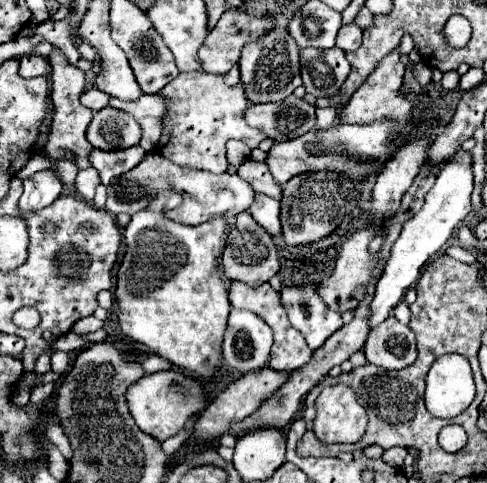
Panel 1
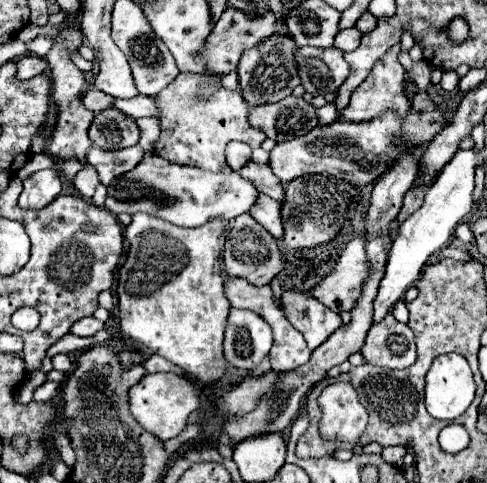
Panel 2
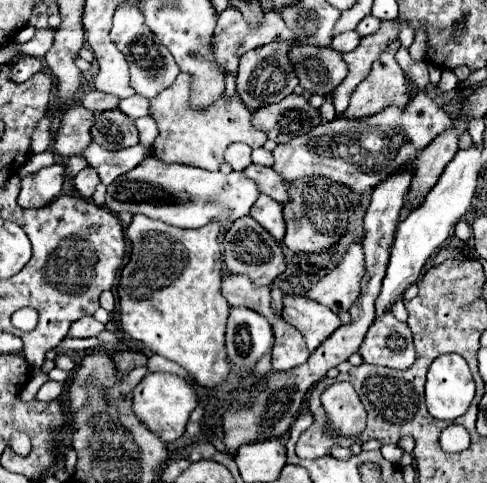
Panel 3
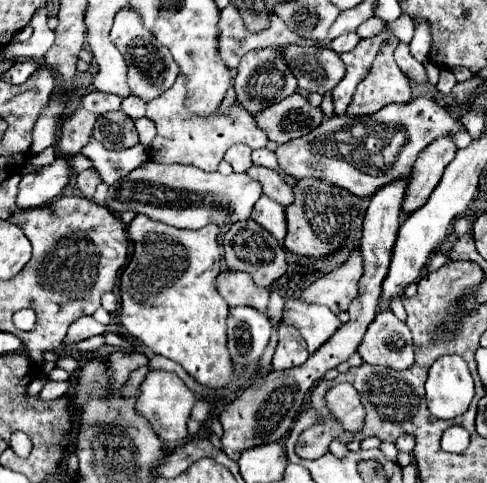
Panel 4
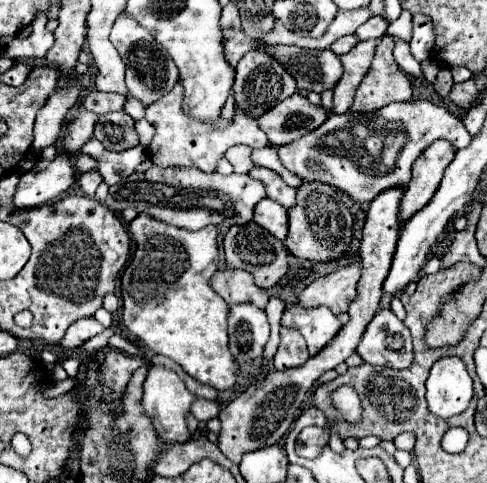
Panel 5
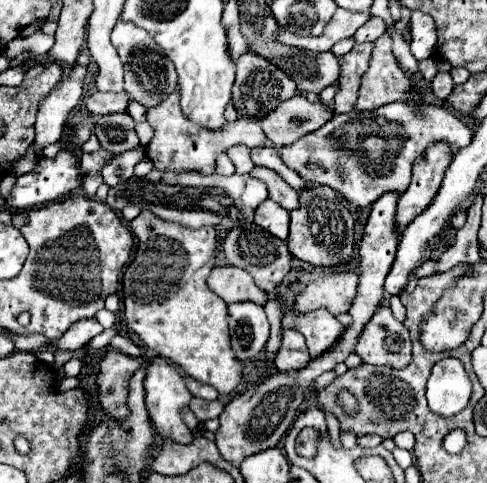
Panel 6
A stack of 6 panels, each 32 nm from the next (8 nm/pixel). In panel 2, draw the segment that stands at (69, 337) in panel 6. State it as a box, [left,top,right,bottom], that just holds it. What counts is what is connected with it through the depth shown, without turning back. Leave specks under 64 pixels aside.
[72,316,104,336]

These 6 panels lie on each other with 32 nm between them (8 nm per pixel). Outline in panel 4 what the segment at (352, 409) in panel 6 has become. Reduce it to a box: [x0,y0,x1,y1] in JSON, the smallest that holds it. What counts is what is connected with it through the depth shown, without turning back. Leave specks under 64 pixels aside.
[326,384,364,432]

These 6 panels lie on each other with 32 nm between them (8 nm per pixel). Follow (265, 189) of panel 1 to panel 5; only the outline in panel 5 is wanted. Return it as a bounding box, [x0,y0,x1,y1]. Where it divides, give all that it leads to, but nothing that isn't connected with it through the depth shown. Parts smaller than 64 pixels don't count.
[248,166,296,208]

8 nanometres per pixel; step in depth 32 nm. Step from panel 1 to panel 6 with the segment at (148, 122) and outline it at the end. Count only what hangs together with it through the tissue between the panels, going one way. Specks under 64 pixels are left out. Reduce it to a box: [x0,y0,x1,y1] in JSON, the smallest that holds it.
[136,122,154,146]

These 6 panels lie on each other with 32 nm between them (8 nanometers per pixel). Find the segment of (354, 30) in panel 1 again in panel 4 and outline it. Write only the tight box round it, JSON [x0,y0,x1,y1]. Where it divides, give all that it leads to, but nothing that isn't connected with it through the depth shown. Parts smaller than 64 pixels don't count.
[328,32,360,54]

